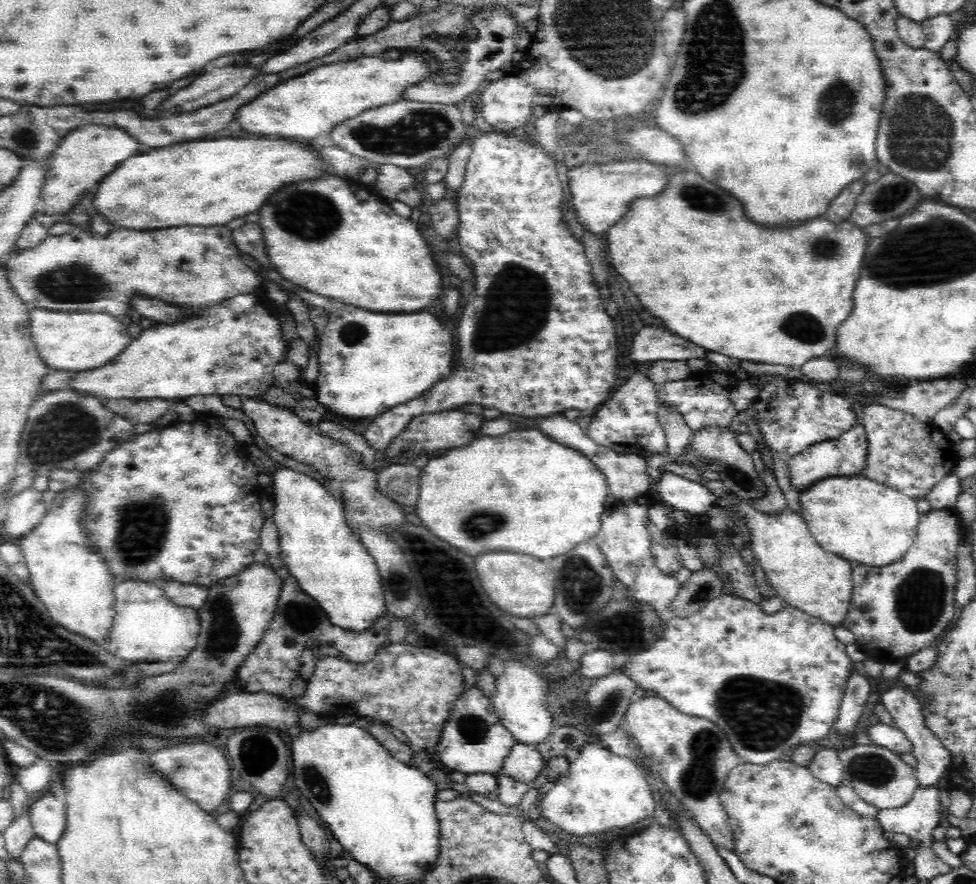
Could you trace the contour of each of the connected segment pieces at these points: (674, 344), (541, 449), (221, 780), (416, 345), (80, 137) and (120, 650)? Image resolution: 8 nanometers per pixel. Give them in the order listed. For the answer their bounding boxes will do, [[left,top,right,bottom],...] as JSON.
[[629,326,708,364],[415,430,609,560],[148,742,231,814],[316,304,454,418],[40,125,140,215],[104,579,198,677]]

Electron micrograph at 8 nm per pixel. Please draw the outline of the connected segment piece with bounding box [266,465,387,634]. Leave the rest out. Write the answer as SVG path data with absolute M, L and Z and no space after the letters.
M278 465L273 470L266 484L275 504L272 518L279 532L280 558L288 567L290 576L298 581L298 588L312 597L338 628L355 634L371 630L374 621L387 614L381 574L373 555L345 521L343 501L337 499L321 481L284 465Z

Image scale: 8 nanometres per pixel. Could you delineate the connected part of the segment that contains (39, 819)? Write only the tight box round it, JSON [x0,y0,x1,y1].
[29,793,67,844]

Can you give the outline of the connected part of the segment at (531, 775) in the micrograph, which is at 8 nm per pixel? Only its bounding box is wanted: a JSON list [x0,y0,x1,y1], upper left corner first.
[502,744,546,784]

